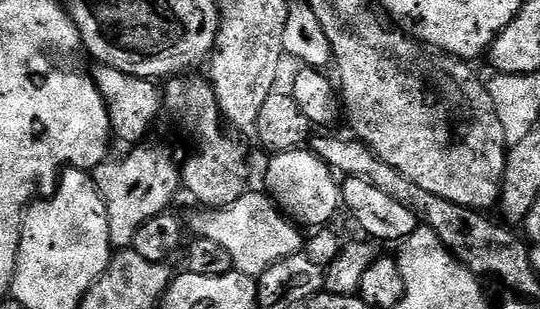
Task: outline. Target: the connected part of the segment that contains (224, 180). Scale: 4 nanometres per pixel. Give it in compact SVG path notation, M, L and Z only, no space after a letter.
M177 76L167 83L168 90L166 86L167 109L169 106L178 117L184 119L186 125L192 126L192 138L196 141L196 151L182 166L182 186L200 201L201 207L227 208L249 189L248 150L240 143L243 141L239 137L226 129L211 81L207 77L192 77Z

